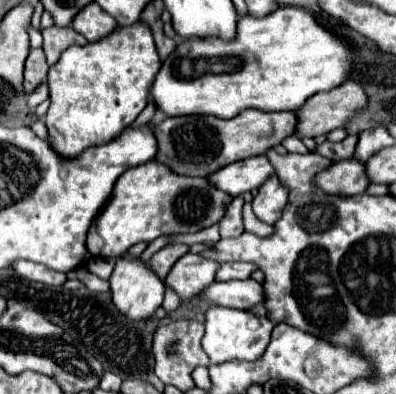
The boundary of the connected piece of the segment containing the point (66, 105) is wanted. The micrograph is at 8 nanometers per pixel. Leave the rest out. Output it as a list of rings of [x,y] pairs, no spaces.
[[[142,20],[134,22],[132,26],[118,26],[118,30],[110,32],[100,42],[88,42],[86,46],[72,46],[64,50],[60,60],[48,70],[48,86],[50,86],[52,104],[44,120],[48,126],[52,148],[62,156],[72,158],[90,146],[104,144],[116,138],[146,108],[148,92],[160,66],[162,66],[162,60],[156,54],[156,46],[152,42],[152,30]]]

